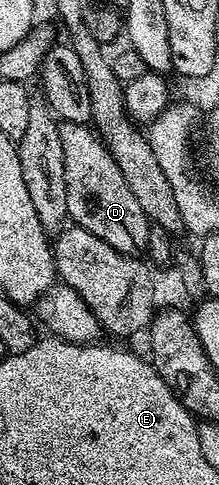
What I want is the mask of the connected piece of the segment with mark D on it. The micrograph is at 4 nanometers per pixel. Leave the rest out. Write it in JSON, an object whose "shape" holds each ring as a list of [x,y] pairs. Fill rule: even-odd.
{"shape":[[[63,122],[58,134],[64,152],[69,220],[104,239],[114,250],[130,256],[141,254],[148,246],[151,224],[101,138],[89,126],[70,122]]]}

